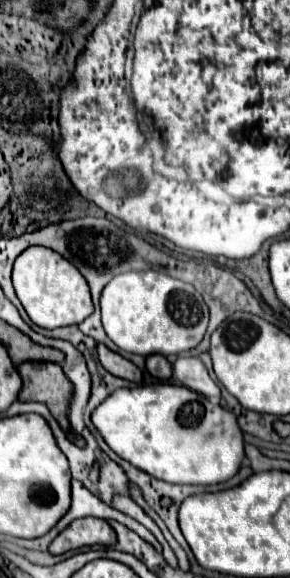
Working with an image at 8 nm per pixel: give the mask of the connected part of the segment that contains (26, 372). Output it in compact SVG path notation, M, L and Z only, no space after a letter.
M25 361L17 365L17 371L23 379L19 401L39 401L45 405L55 405L55 389L71 387L69 379L57 363Z

